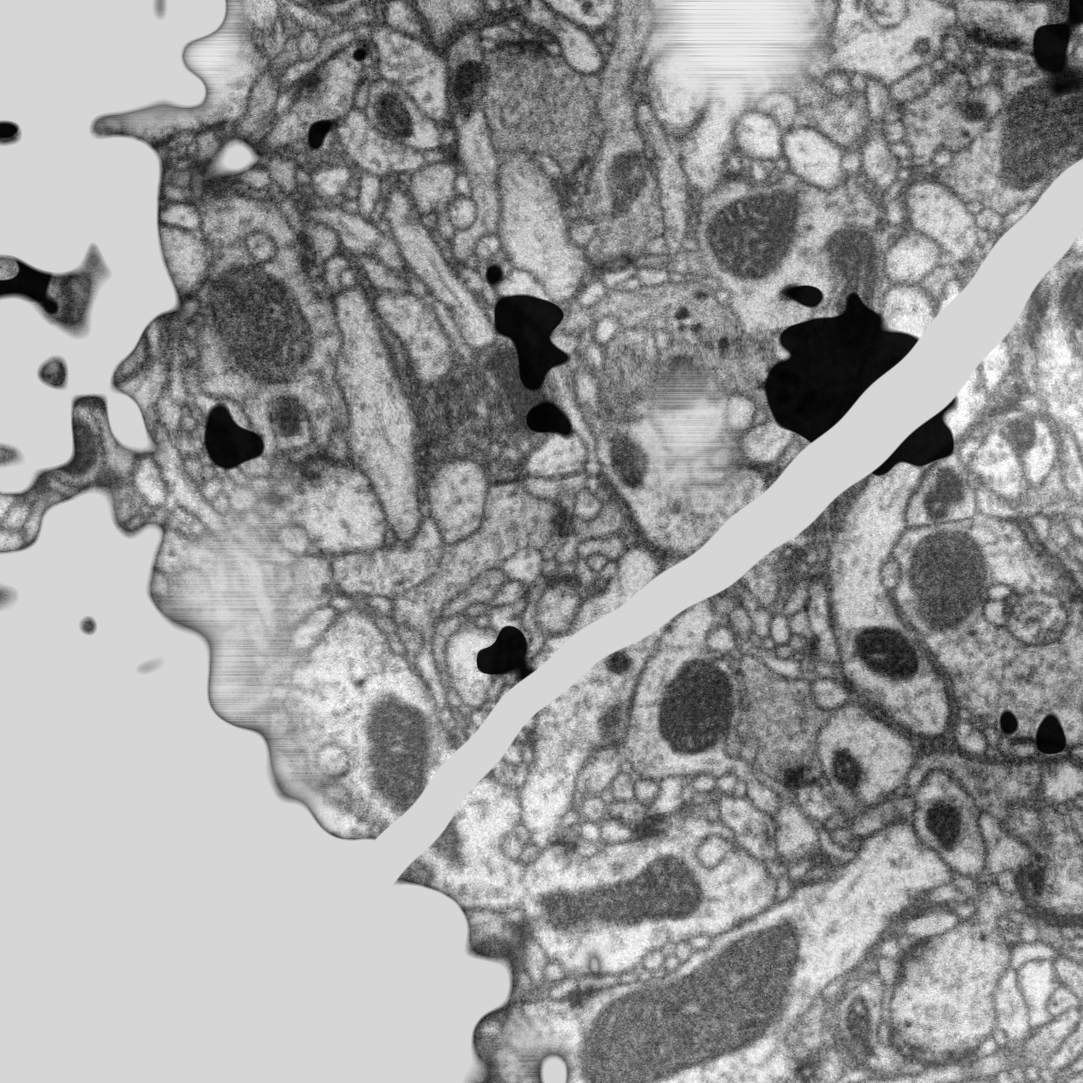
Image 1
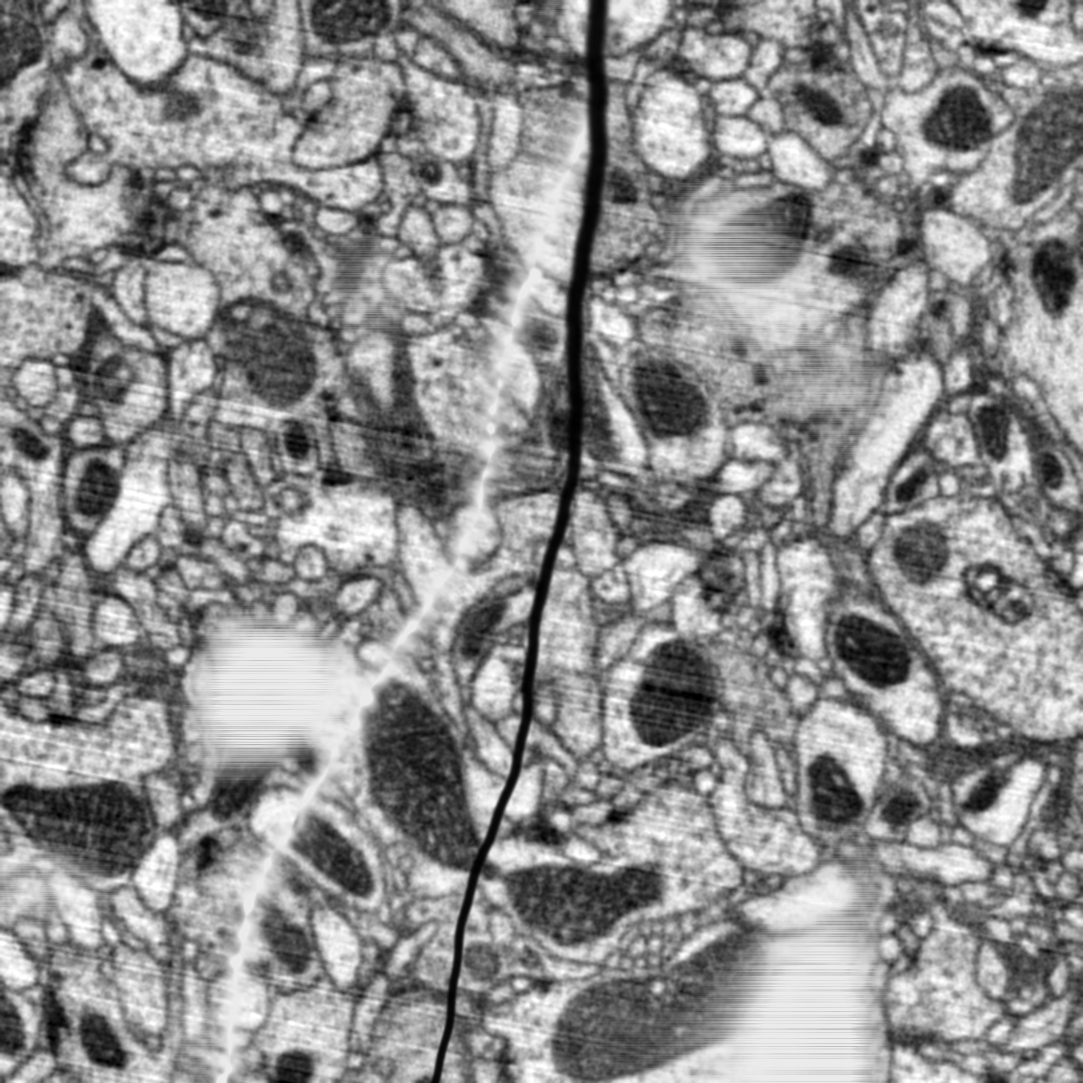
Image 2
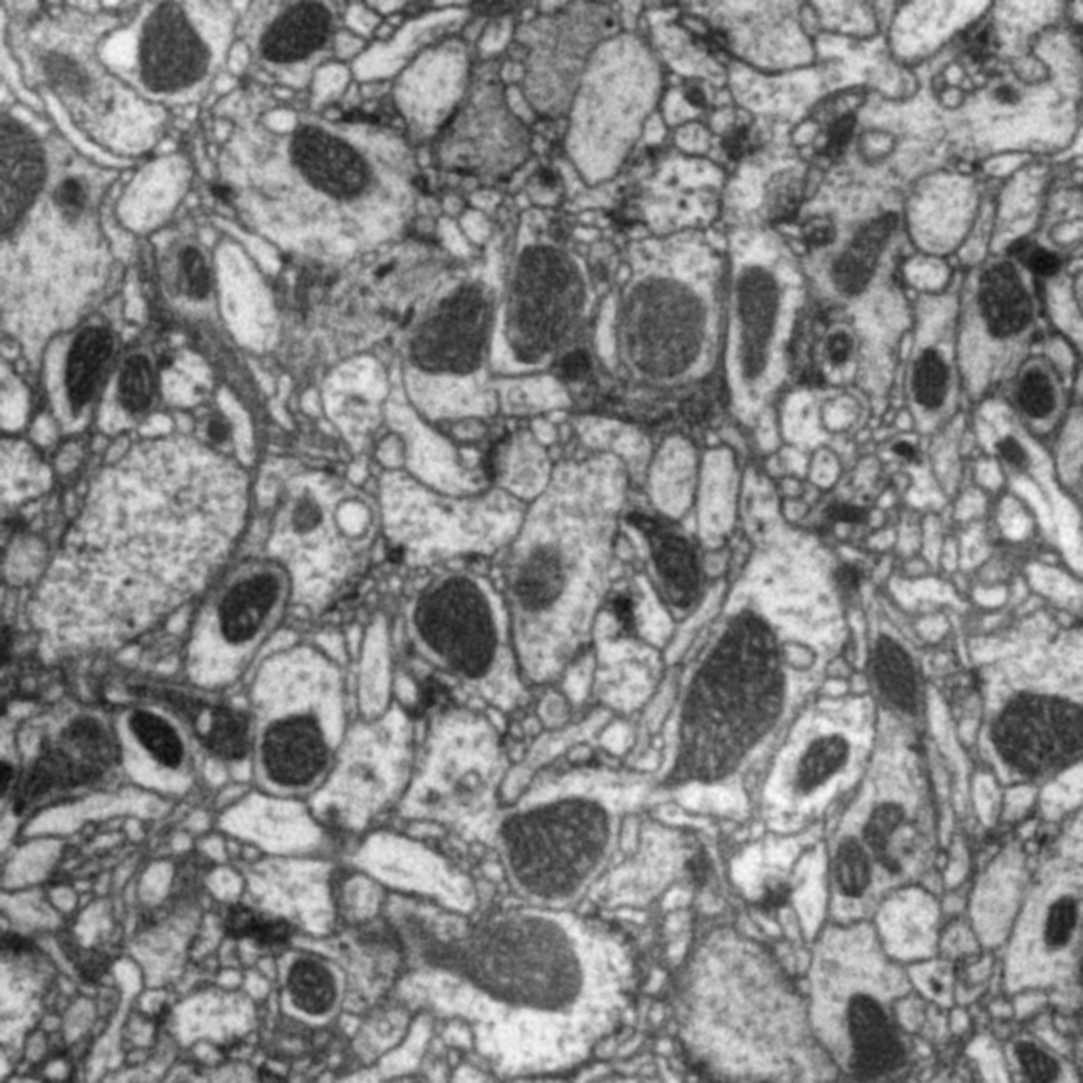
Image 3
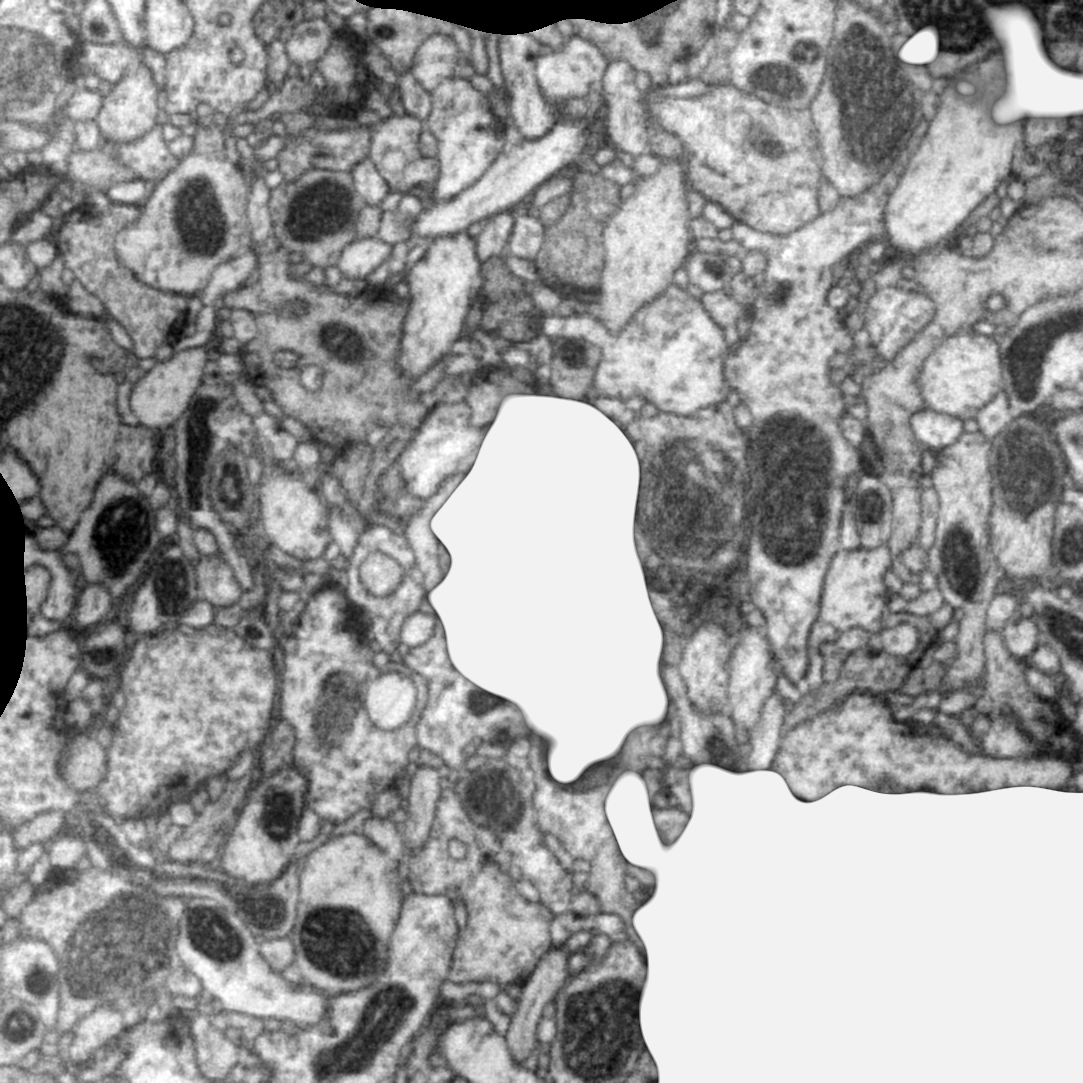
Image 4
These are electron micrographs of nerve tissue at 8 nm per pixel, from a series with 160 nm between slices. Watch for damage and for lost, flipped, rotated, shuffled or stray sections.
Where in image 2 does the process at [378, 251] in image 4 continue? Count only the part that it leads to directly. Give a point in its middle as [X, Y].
[795, 163]

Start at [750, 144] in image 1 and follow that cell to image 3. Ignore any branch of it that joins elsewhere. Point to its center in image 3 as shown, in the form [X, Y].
[382, 59]

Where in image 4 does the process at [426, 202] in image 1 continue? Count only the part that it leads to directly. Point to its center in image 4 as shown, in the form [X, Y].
[723, 311]

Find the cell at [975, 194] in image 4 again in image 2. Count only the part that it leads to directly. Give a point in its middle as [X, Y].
[142, 29]

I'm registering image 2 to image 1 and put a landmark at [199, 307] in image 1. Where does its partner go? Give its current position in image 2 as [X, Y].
[211, 343]

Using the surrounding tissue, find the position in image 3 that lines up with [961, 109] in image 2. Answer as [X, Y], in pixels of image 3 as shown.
[156, 50]

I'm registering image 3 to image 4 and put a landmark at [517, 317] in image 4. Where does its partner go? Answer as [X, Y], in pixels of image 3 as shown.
[494, 139]

